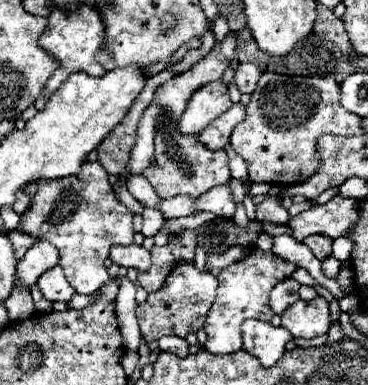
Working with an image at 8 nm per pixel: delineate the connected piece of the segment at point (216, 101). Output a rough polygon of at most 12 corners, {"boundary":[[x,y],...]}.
{"boundary":[[208,83],[188,103],[182,135],[198,135],[232,107],[228,87]]}

